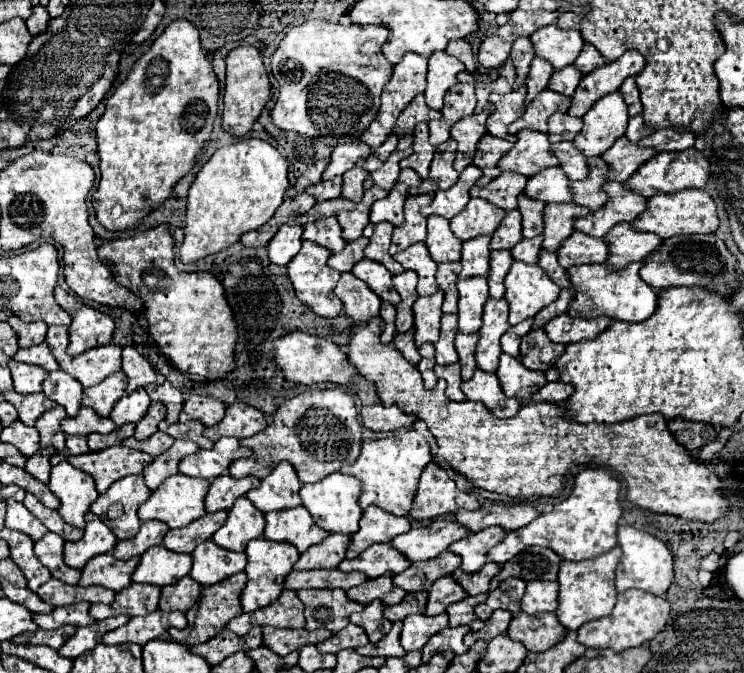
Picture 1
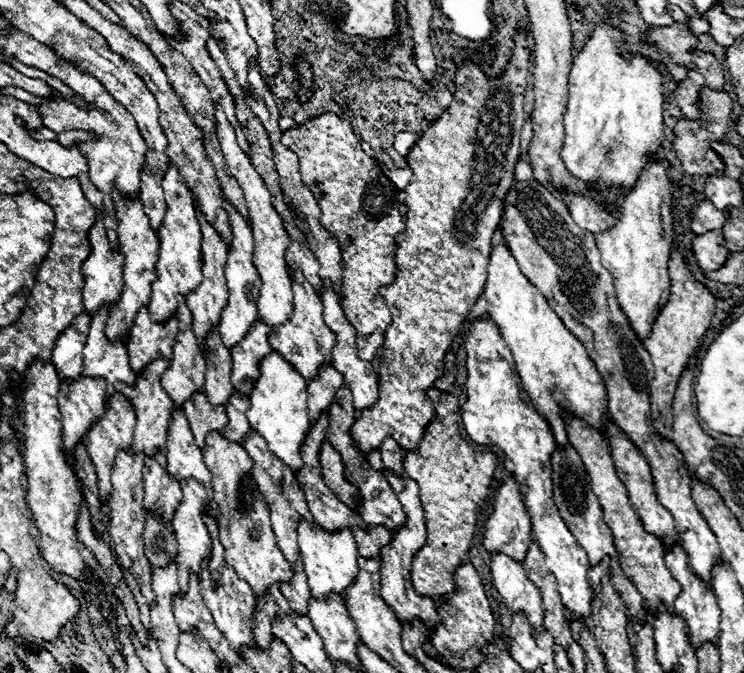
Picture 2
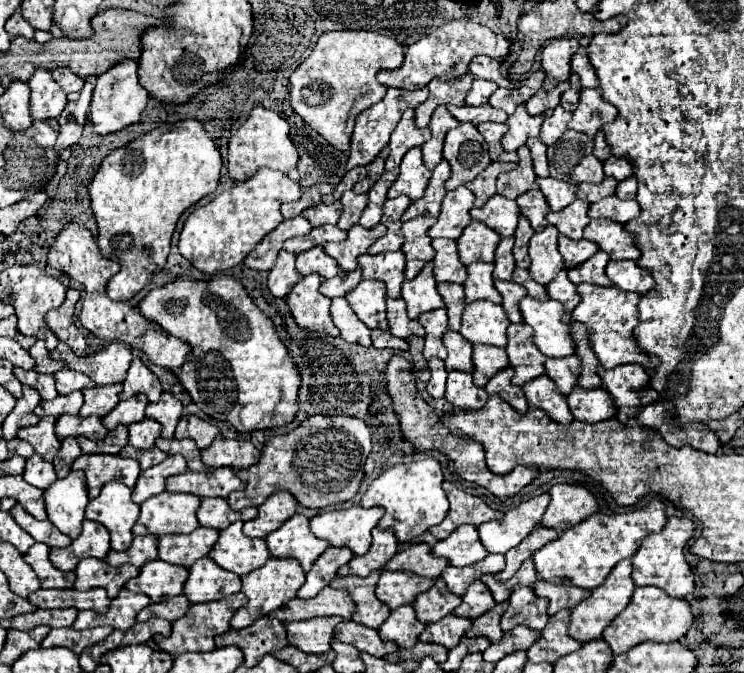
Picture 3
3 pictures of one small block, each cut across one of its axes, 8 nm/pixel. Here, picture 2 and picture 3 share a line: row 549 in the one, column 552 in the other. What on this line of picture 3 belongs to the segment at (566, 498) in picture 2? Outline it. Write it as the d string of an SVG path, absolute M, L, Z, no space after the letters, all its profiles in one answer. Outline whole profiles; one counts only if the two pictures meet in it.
M538 580L534 584L534 594L548 598L550 600L548 614L556 614L562 608L572 610L578 602L590 596L590 590L584 590L572 584L550 584L546 580Z

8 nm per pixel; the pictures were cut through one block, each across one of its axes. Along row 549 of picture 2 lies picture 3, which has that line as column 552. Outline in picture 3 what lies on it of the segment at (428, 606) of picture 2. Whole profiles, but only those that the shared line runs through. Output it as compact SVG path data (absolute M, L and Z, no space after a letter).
M548 376L530 380L528 384L522 386L522 390L526 394L528 404L544 410L550 416L550 420L554 420L562 426L568 426L574 420L572 414L568 412L568 404L566 404L564 396L556 392L556 386L552 384L552 380Z

